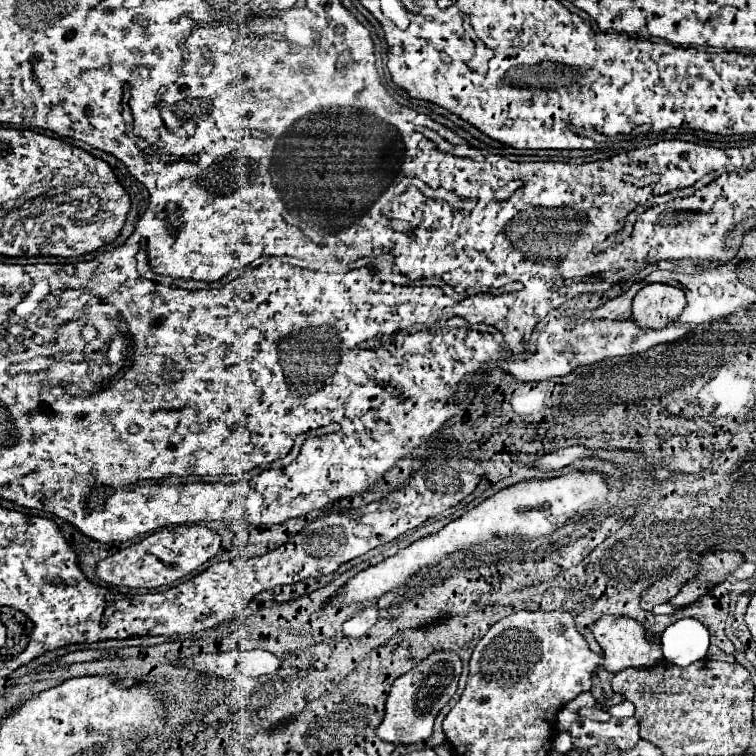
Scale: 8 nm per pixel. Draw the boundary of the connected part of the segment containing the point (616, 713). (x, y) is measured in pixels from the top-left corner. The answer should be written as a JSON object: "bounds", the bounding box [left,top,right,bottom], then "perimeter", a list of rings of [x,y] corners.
{"bounds":[610,702,634,718],"perimeter":[[[622,702],[622,704],[618,704],[618,706],[612,706],[612,708],[610,708],[610,714],[612,714],[614,718],[628,718],[628,716],[634,714],[634,706],[632,706],[630,702]]]}

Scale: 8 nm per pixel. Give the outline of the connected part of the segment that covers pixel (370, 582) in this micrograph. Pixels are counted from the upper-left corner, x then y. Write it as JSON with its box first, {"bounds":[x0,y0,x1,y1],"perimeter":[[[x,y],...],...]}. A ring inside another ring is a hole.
{"bounds":[338,472,608,604],"perimeter":[[[570,472],[550,480],[530,480],[520,482],[516,486],[504,488],[502,492],[490,496],[462,518],[452,520],[440,532],[430,534],[412,546],[400,550],[398,554],[390,556],[388,560],[366,568],[358,576],[350,578],[346,586],[338,590],[342,604],[352,602],[368,602],[376,600],[382,594],[390,592],[396,586],[402,586],[414,572],[440,562],[446,554],[454,550],[468,550],[474,544],[486,544],[492,536],[514,536],[514,538],[536,538],[574,520],[574,516],[598,508],[604,504],[608,496],[608,486],[598,472]]]}

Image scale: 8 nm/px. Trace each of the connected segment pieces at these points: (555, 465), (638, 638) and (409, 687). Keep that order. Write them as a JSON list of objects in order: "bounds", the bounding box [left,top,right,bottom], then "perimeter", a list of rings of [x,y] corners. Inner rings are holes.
[{"bounds":[534,446,586,470],"perimeter":[[[572,446],[572,448],[564,448],[564,450],[556,450],[552,454],[546,454],[542,458],[538,458],[534,462],[534,466],[538,470],[562,470],[568,464],[572,464],[574,460],[580,460],[582,454],[586,452],[584,446]]]},{"bounds":[590,616,662,674],"perimeter":[[[602,616],[600,620],[592,622],[590,632],[594,634],[596,642],[604,650],[604,668],[612,674],[624,670],[624,668],[648,668],[650,664],[662,662],[662,650],[656,644],[650,644],[646,640],[646,630],[642,624],[638,624],[634,618],[628,616]]]},{"bounds":[376,650,462,744],"perimeter":[[[440,650],[440,652],[432,652],[426,660],[418,662],[406,674],[398,676],[392,682],[390,696],[386,700],[386,716],[376,730],[378,736],[392,744],[426,742],[432,736],[432,726],[438,712],[450,702],[450,698],[456,692],[460,672],[462,672],[460,656],[450,650]]]}]

